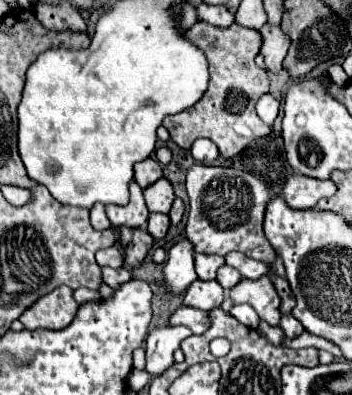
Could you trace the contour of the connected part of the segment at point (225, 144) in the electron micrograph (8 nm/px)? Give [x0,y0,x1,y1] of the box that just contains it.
[164,22,272,158]

